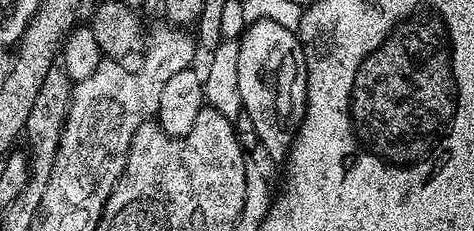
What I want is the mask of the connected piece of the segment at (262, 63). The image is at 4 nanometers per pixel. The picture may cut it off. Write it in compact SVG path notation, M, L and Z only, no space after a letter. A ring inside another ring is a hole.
M271 18L248 25L238 39L237 77L242 111L251 118L260 147L282 161L294 141L294 129L303 121L307 102L307 65L298 33Z

